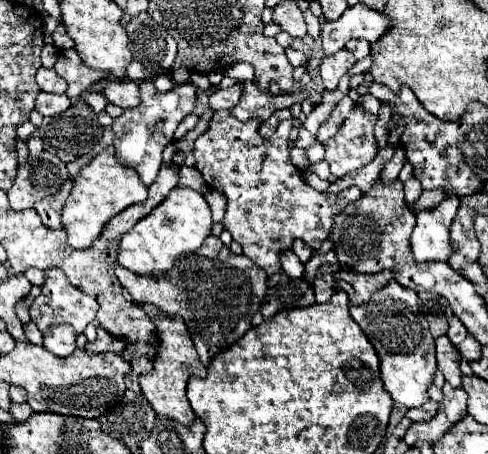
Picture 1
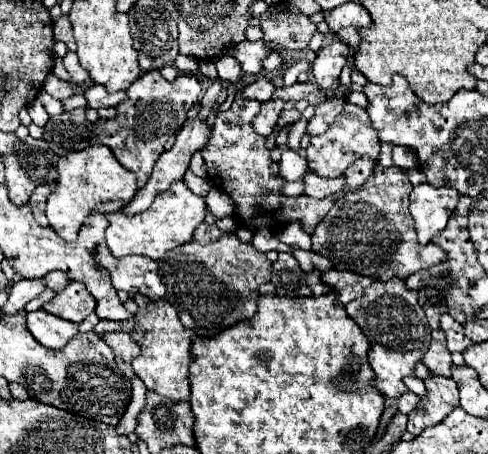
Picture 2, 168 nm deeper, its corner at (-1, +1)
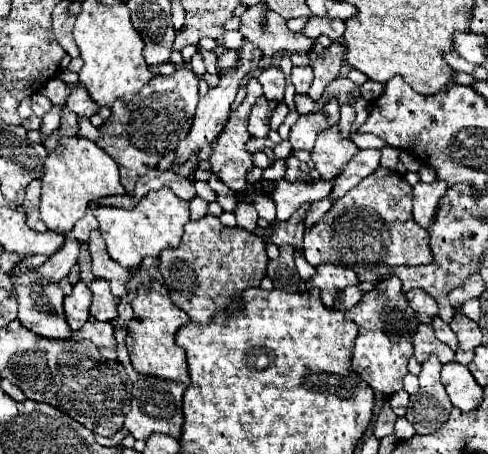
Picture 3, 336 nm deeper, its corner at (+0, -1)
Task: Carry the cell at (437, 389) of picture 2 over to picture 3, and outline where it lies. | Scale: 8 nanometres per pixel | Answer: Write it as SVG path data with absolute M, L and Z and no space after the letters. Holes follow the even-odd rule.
M434 355L426 363L422 363L422 373L418 375L420 391L416 395L410 395L406 419L420 435L428 435L442 427L452 411L452 403L446 395L446 389L442 387L440 369L442 363Z

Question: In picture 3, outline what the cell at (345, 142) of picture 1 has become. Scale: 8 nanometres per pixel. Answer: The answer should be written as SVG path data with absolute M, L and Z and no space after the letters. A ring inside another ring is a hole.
M328 127L322 131L316 139L316 145L312 149L312 161L316 171L320 173L322 181L332 181L336 175L340 175L346 167L346 163L358 153L360 149L350 137L340 135L340 127Z

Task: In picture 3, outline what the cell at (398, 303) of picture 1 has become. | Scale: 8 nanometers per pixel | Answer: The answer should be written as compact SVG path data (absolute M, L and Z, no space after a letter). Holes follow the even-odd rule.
M396 275L380 281L372 291L368 291L354 309L346 309L346 319L358 325L358 337L352 355L352 369L378 393L386 397L402 389L402 377L408 373L408 359L414 355L414 329L420 321L416 311L410 307L406 295L402 293L402 283Z

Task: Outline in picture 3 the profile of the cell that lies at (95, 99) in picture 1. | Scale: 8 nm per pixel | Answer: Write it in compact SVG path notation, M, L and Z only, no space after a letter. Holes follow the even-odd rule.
M54 105L54 107L50 109L50 113L46 113L46 115L42 117L42 127L40 127L40 131L42 131L42 137L44 137L44 139L58 127L60 117L62 117L62 105Z

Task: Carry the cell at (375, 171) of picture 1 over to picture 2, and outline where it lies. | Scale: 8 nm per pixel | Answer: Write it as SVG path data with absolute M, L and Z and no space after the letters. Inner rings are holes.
M305 173L301 177L305 189L303 193L313 197L313 199L323 199L323 197L329 197L329 195L335 195L343 189L343 177L337 177L337 179L323 179L323 177L317 177L315 173Z

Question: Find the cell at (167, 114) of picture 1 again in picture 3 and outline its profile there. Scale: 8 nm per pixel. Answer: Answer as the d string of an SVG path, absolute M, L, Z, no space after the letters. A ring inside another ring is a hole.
M180 67L172 75L154 75L130 103L122 103L120 99L110 107L112 115L98 127L100 139L96 145L118 163L120 181L128 193L134 189L138 177L146 169L154 169L160 157L168 151L174 151L190 131L198 103L198 81L200 79L190 69Z

